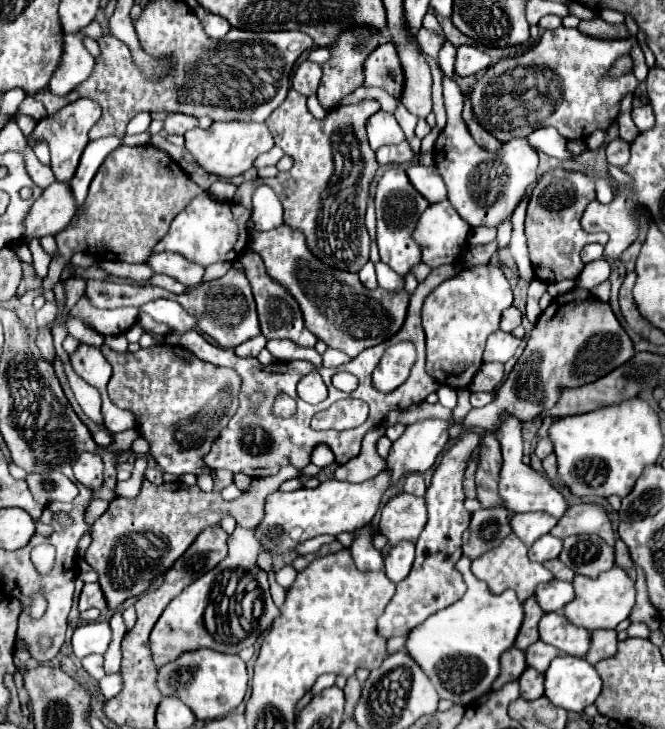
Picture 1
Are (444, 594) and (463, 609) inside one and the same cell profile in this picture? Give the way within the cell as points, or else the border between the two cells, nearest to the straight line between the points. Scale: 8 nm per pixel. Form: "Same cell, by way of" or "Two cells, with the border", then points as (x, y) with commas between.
Two cells, with the border (419, 625), (426, 618), (438, 612), (438, 610), (443, 610), (464, 597), (467, 584), (464, 582), (462, 573), (458, 572), (456, 567), (460, 558)

